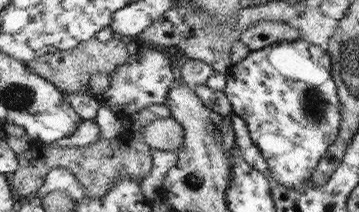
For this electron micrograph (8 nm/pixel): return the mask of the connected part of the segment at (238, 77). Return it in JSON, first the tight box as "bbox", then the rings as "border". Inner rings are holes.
{"bbox":[223,40,343,188],"border":[[[296,40],[291,42],[278,42],[272,45],[263,47],[262,49],[251,51],[242,61],[233,63],[224,73],[226,78],[226,87],[223,89],[223,93],[227,97],[227,100],[231,103],[233,114],[246,122],[249,136],[256,144],[256,147],[260,150],[260,153],[267,161],[267,170],[271,176],[276,179],[280,185],[286,187],[298,187],[300,188],[304,183],[310,181],[313,173],[315,173],[315,167],[319,165],[324,154],[327,153],[329,147],[336,141],[337,135],[340,134],[341,121],[343,116],[340,113],[340,98],[338,94],[338,85],[335,83],[335,79],[330,74],[331,63],[330,55],[327,51],[320,48],[318,45],[313,45],[305,40]]]}

